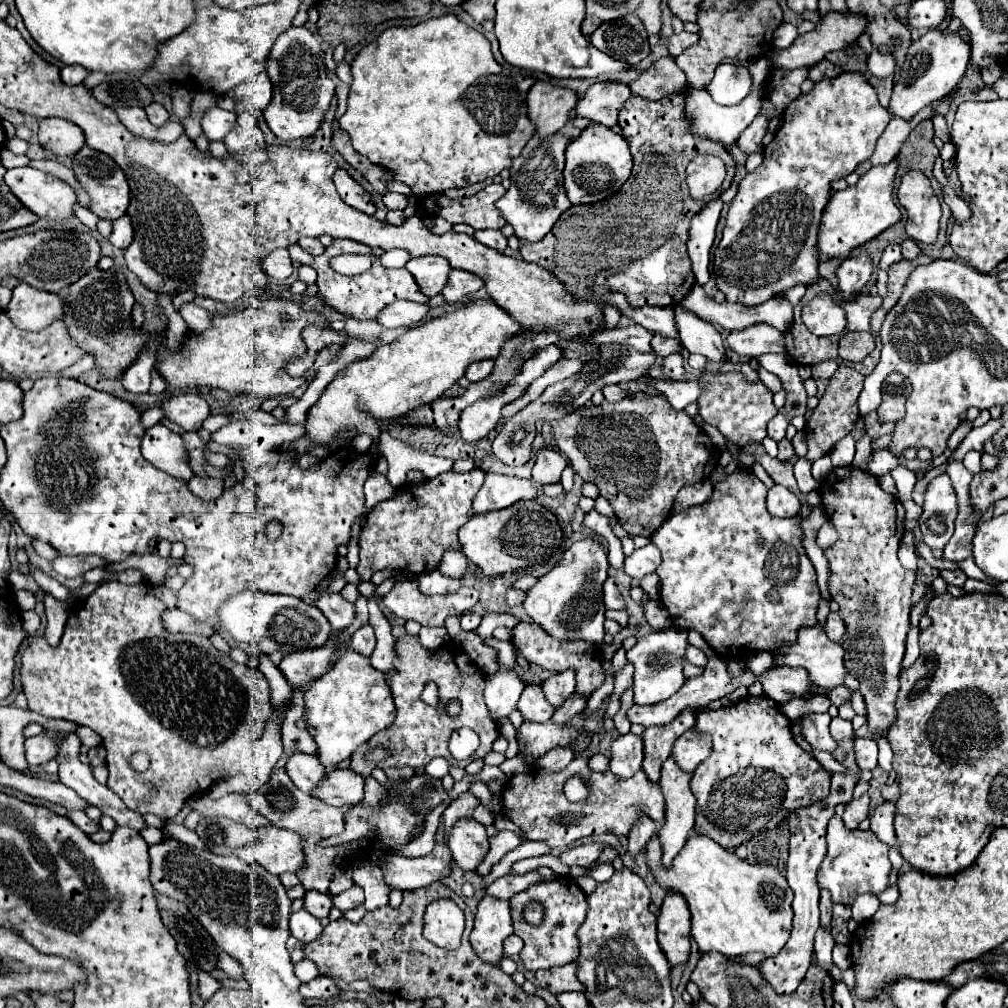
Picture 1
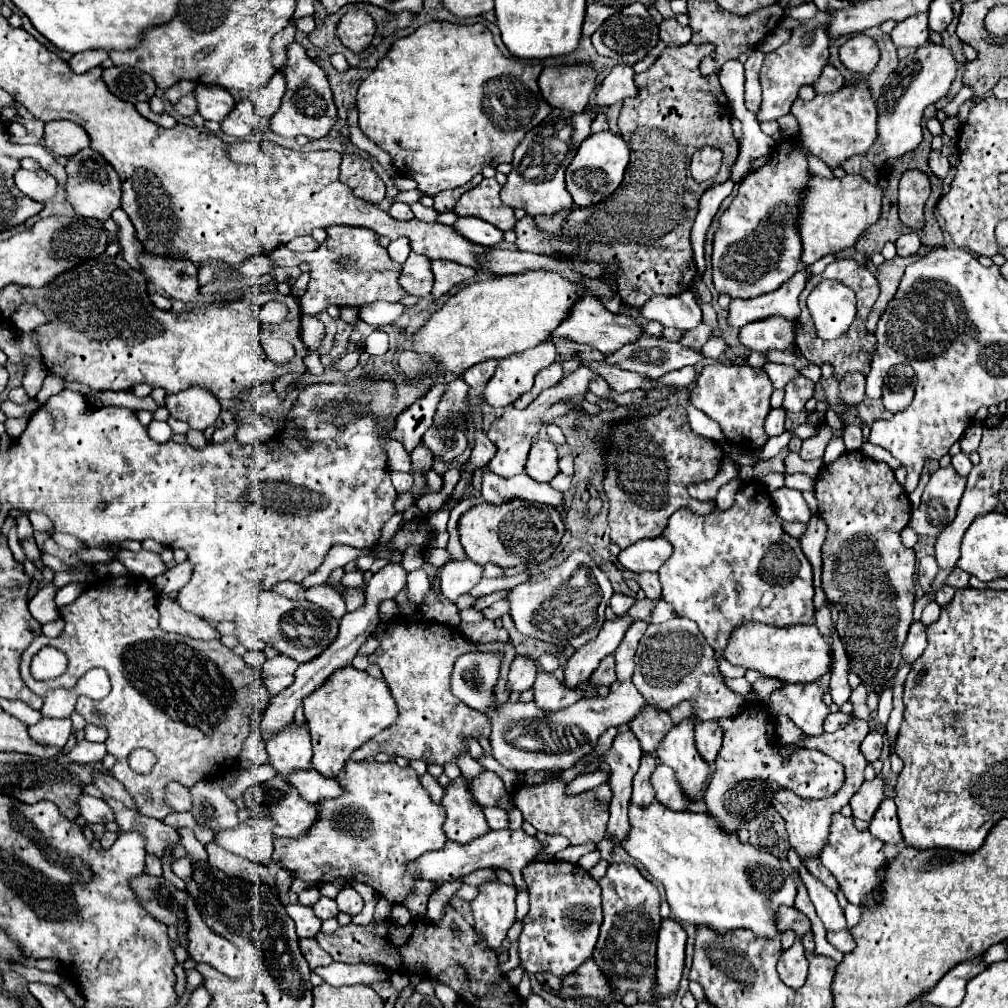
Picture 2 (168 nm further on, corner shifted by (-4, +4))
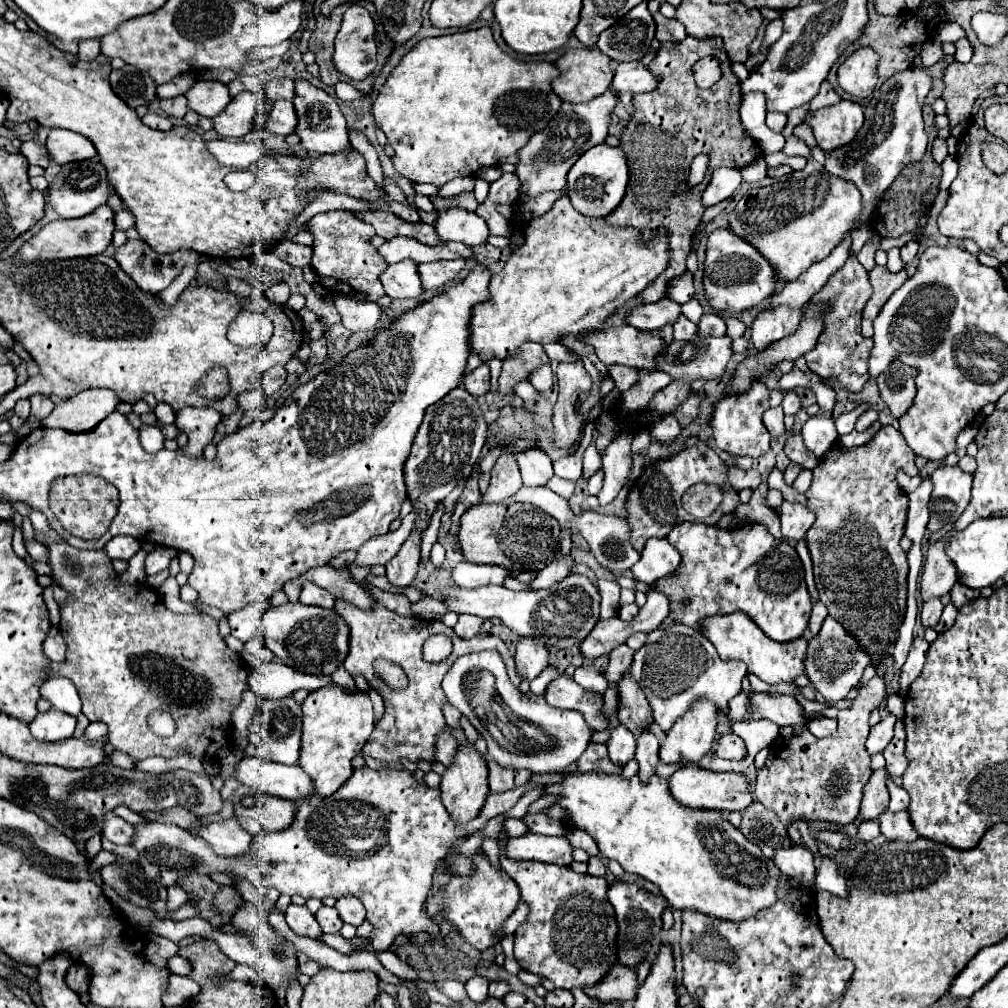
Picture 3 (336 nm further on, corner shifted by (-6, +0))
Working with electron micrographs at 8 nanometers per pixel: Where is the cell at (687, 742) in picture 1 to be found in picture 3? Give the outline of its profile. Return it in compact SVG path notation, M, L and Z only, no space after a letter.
M722 734L718 740L716 748L718 758L728 758L728 760L740 760L746 756L746 746L744 740L734 736L734 734Z

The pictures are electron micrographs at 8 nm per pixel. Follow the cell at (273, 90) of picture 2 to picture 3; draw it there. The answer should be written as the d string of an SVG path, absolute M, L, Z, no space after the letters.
M276 100L272 102L268 114L266 114L266 130L272 134L288 136L294 132L296 126L296 112L294 104L288 100Z

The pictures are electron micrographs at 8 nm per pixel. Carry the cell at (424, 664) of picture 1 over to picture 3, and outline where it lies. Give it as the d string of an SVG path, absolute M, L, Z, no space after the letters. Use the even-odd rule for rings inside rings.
M336 600L336 612L344 618L344 622L350 628L350 652L344 660L344 668L354 676L354 674L364 674L370 686L376 686L376 690L382 694L384 704L386 704L386 712L382 716L382 720L376 724L374 732L370 734L368 742L362 748L364 756L372 756L376 760L384 760L384 762L402 762L402 760L410 760L410 762L420 762L420 760L428 760L428 762L436 762L434 754L436 754L436 734L446 730L446 718L442 712L442 706L446 704L446 696L442 692L442 678L448 672L448 668L452 666L452 662L468 652L480 652L486 648L496 648L500 650L504 662L506 662L506 672L510 676L510 680L518 686L520 684L520 676L514 672L514 656L510 654L508 646L498 638L498 636L484 636L478 634L470 640L464 640L460 636L456 636L456 632L448 626L444 626L438 620L420 620L420 618L404 618L398 616L390 610L386 610L382 604L374 604L372 612L362 612L360 608L344 602L344 600ZM434 634L446 634L452 638L452 654L438 662L426 662L422 658L422 646L426 642L426 638L434 636ZM376 658L384 658L394 662L396 666L400 666L406 676L408 676L408 688L404 690L390 690L386 686L386 682L382 678L376 676L374 670L374 660Z

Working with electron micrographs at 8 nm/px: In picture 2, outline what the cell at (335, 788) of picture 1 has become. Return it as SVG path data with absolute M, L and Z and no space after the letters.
M314 768L308 770L298 770L292 772L290 776L282 776L292 788L296 788L296 792L302 796L302 800L316 804L318 800L328 800L328 798L336 798L342 794L342 788L338 784L338 780L334 778L324 778L320 772L316 772Z

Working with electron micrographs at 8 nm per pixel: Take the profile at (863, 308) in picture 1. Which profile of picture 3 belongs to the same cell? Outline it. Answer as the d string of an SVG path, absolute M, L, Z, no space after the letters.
M850 254L846 264L840 270L836 270L828 278L826 286L818 294L814 294L808 302L808 304L824 304L824 306L828 304L828 308L824 308L822 312L824 330L818 336L816 346L804 354L808 368L824 380L840 382L848 392L860 392L868 380L868 358L874 342L860 334L860 318L870 296L872 296L872 284L868 280L868 272L856 260L856 256Z

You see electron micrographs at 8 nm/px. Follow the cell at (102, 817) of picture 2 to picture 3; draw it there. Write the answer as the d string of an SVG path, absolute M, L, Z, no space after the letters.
M106 812L102 816L102 836L116 844L128 844L128 840L132 840L132 824L124 822L114 812Z

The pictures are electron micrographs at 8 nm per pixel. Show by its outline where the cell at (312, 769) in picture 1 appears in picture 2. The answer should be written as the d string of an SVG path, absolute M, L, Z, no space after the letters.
M290 724L290 728L282 730L274 740L266 740L268 762L282 774L288 776L294 770L310 768L312 746L308 726Z

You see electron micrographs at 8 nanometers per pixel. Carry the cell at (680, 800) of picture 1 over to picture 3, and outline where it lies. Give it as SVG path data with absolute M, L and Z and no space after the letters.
M696 700L690 712L686 712L668 730L664 742L660 744L660 760L664 764L686 762L686 766L696 766L704 758L716 736L718 714L706 700Z

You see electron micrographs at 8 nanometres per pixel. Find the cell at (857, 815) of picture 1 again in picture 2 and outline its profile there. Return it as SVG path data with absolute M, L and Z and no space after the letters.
M876 776L874 780L866 780L860 790L852 796L850 806L854 812L854 818L870 822L874 818L874 812L878 810L880 802L884 800L884 780L882 776Z

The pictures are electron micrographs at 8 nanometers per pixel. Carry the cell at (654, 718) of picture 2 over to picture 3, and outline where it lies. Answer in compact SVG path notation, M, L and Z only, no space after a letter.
M628 672L622 676L622 680L616 684L620 688L620 712L618 720L622 726L626 726L634 736L640 736L644 728L648 730L654 724L650 704L640 690L640 686L628 676Z

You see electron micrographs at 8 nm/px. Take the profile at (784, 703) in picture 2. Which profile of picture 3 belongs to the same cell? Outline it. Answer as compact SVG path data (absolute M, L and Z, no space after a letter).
M744 692L736 696L730 704L732 708L732 722L736 720L760 720L768 718L778 726L802 726L806 728L812 718L804 714L804 708L798 704L794 696L784 694L768 694L768 692L754 692L748 698Z

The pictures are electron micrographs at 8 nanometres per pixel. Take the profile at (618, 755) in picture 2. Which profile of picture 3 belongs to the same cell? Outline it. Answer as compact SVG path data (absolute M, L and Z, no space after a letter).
M618 726L616 730L612 730L612 736L606 742L606 746L608 746L610 760L618 766L624 766L626 762L630 762L634 758L636 738L624 726Z

